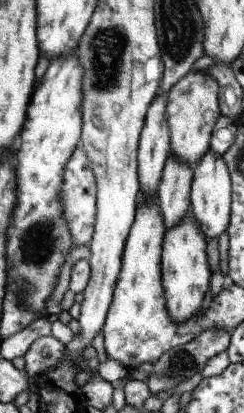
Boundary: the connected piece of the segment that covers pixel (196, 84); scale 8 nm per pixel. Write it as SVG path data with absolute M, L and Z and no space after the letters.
M188 71L178 82L175 82L167 92L167 103L165 115L169 132L169 155L176 157L179 161L185 162L190 168L194 166L198 159L209 149L209 140L212 127L218 118L218 96L217 82L214 78L206 75L202 71Z

